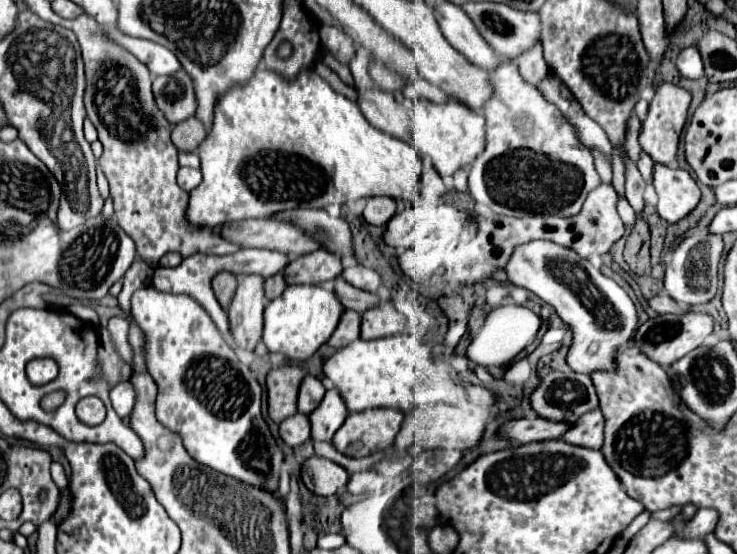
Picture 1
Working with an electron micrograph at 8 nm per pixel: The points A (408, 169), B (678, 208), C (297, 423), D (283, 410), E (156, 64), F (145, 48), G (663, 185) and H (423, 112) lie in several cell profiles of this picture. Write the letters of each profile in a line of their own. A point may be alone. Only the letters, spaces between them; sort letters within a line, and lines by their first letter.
A
B G
C
D
E F
H

